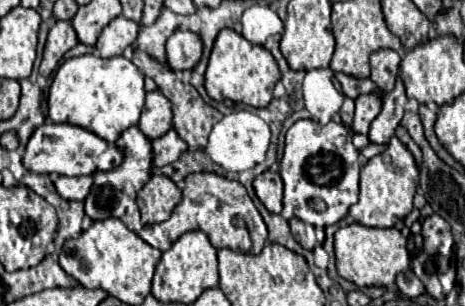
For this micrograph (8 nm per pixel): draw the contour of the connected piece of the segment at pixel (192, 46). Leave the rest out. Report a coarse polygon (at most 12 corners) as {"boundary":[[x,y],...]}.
{"boundary":[[175,31],[167,39],[173,71],[193,69],[203,53],[201,37]]}

